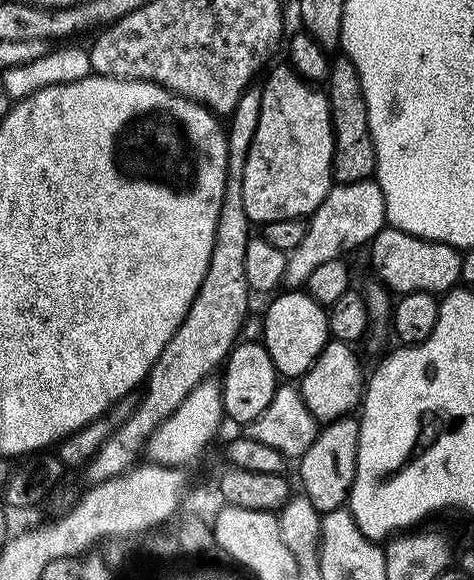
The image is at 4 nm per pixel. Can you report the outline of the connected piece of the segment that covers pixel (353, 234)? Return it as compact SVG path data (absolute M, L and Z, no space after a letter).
M376 180L356 181L346 185L334 184L323 203L319 203L317 210L308 218L307 235L303 235L303 243L299 243L299 247L288 253L289 262L284 284L289 287L304 286L307 275L311 275L315 267L320 267L336 257L344 258L345 252L356 245L368 246L373 237L380 229L386 228L386 225L385 200Z

